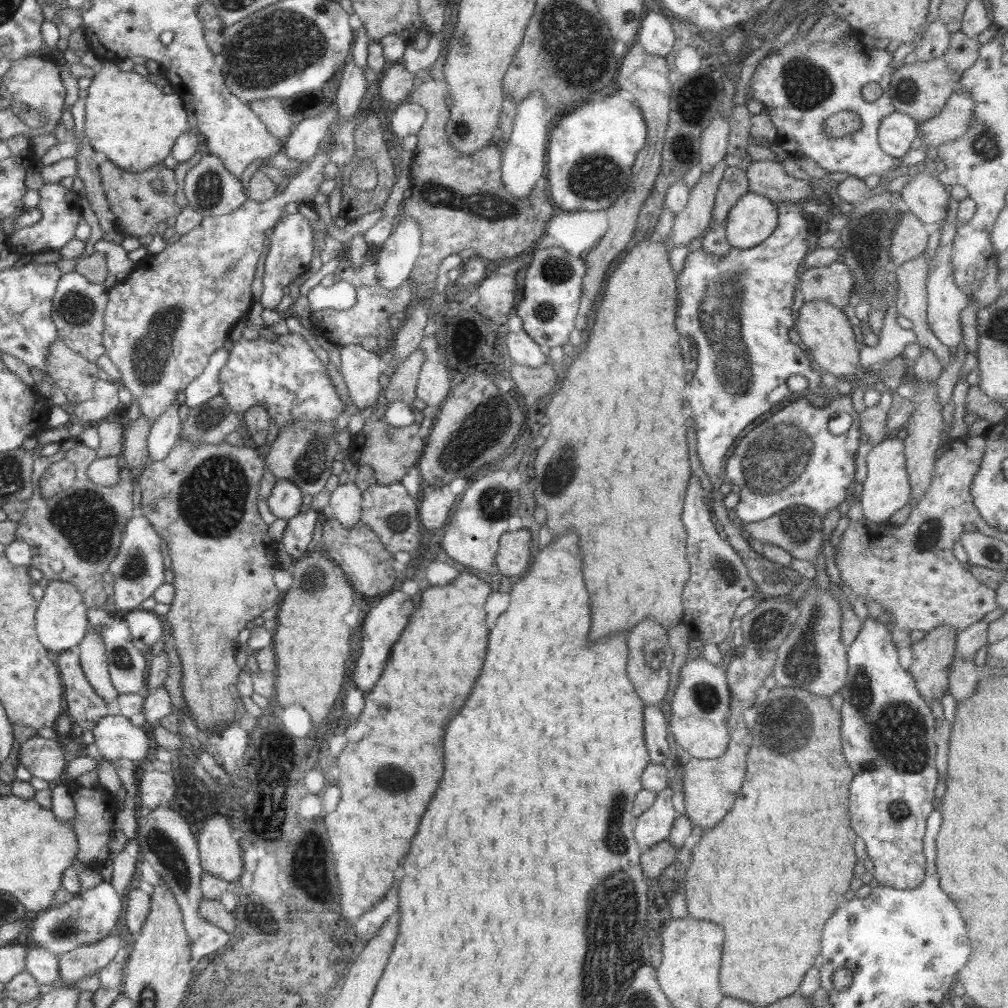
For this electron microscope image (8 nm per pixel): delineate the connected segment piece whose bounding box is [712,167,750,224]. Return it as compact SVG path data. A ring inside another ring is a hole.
M728 167L719 182L715 196L715 206L712 210L714 223L726 222L730 210L740 200L740 196L748 191L747 172L740 168Z

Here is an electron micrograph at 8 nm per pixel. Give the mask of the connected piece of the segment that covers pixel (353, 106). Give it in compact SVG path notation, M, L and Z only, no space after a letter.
M349 56L343 66L342 78L336 92L336 100L334 101L335 110L337 112L337 121L344 123L352 120L360 108L360 103L365 98L365 92L369 82L364 77L363 70Z

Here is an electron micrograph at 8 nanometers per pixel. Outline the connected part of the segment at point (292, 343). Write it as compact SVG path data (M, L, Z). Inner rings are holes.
M290 331L272 340L264 337L248 340L239 336L232 338L231 344L232 349L229 351L229 357L224 368L221 368L218 373L218 380L221 384L220 394L226 400L226 404L232 413L242 415L249 408L263 402L270 419L276 423L280 431L285 426L290 425L292 421L334 421L347 408L344 401L338 397L322 361L318 359L318 356L300 333Z

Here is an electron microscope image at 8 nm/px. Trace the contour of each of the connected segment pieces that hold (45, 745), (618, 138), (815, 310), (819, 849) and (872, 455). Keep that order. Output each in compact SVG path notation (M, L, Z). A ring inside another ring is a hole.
M35 735L25 739L18 752L19 765L27 768L33 777L42 778L51 784L60 782L67 767L64 750L58 741Z
M618 96L586 102L565 114L549 134L544 176L550 200L558 210L602 212L628 188L632 166L644 148L648 128L638 107Z
M822 299L805 301L799 310L794 328L799 333L802 342L810 349L808 353L810 359L836 378L837 376L853 378L856 370L862 365L854 330L842 310L833 304Z
M778 687L756 698L758 710L762 718L750 716L749 733L754 734L752 750L748 752L748 768L746 778L732 808L722 817L722 820L710 829L704 831L700 841L692 848L692 863L685 876L685 886L681 891L688 902L688 912L700 920L712 920L722 926L726 932L724 940L724 954L722 954L722 968L720 968L721 991L728 996L748 1001L752 1006L768 1006L781 998L786 998L796 992L804 975L814 966L816 956L820 954L822 928L826 920L838 908L838 900L850 890L854 865L857 856L854 856L855 832L850 830L850 816L848 816L848 790L852 782L852 770L846 764L842 754L841 712L834 710L830 698L816 696L807 690L798 687Z
M893 435L886 437L867 453L865 459L868 473L862 483L860 496L863 516L872 522L888 522L897 510L909 503L911 486L904 449L904 441Z

